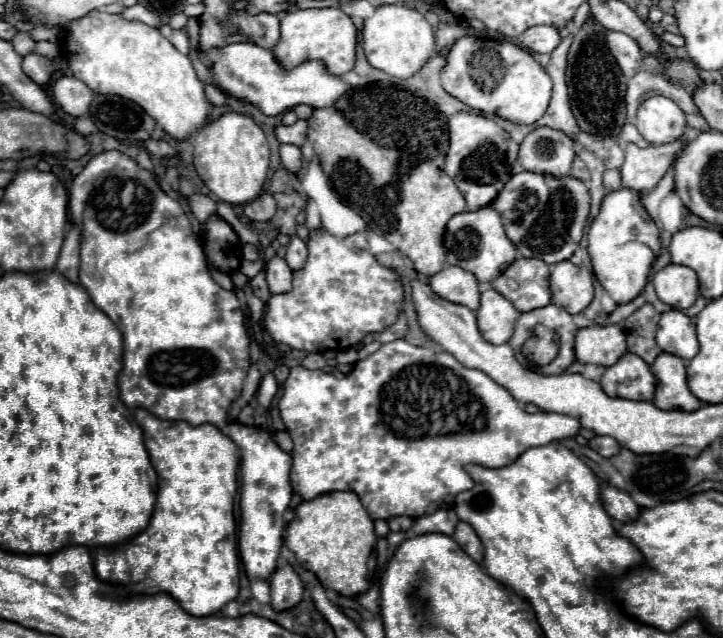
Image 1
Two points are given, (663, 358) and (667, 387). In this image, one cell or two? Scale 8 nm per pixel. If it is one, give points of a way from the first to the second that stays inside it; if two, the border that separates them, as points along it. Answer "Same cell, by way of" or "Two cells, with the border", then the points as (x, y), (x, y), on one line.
Same cell, by way of (670, 388)

